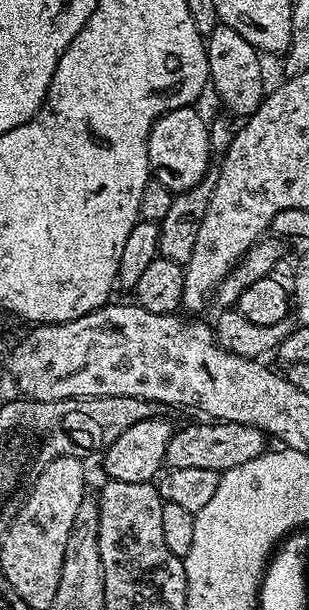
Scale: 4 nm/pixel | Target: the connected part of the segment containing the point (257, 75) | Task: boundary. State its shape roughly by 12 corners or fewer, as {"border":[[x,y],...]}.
{"border":[[217,23],[206,36],[208,79],[239,118],[266,95],[257,52]]}

